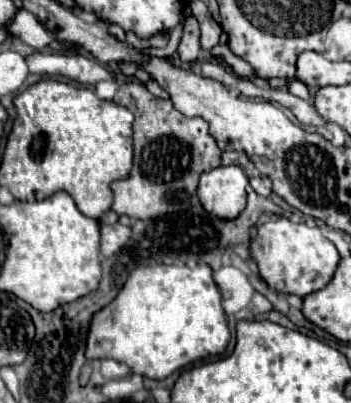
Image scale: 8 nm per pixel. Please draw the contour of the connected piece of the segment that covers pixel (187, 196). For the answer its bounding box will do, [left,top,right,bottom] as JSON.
[112,83,222,219]

